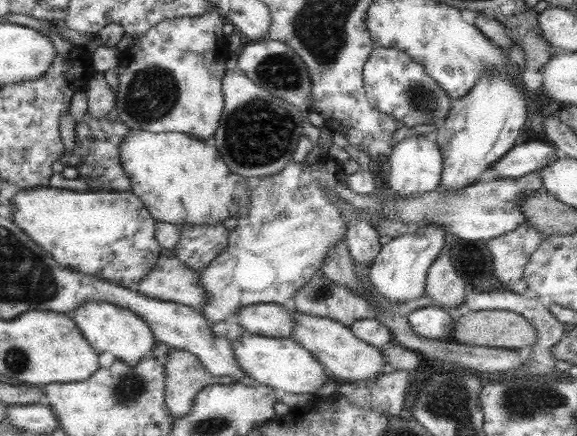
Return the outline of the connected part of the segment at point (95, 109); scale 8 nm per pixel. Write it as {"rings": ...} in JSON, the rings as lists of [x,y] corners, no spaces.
{"rings":[[[94,73],[88,81],[88,91],[86,91],[88,115],[94,119],[102,119],[110,111],[114,111],[114,105],[116,105],[116,97],[104,81],[104,73]]]}

